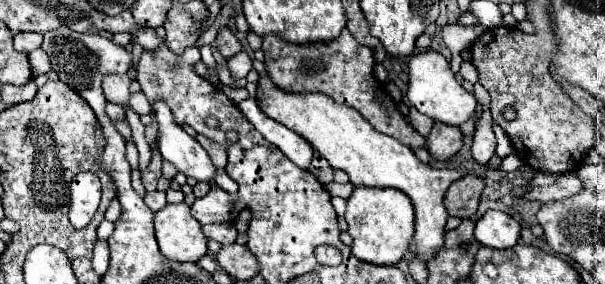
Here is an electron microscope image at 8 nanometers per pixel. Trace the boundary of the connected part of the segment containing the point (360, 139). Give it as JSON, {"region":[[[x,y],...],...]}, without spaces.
{"region":[[[268,76],[258,78],[256,102],[260,110],[272,120],[288,126],[290,130],[304,136],[336,170],[350,176],[354,186],[372,188],[398,188],[412,198],[416,210],[416,234],[412,252],[428,262],[444,244],[444,224],[448,220],[442,198],[452,182],[466,176],[460,170],[436,170],[422,164],[416,154],[392,136],[374,130],[354,108],[334,102],[322,92],[286,92],[274,86]]]}

